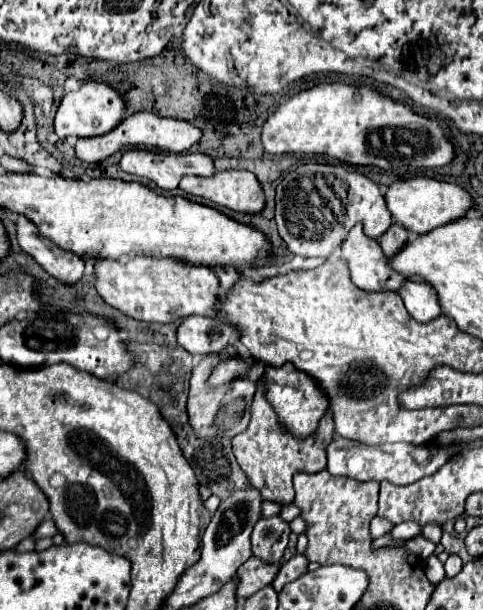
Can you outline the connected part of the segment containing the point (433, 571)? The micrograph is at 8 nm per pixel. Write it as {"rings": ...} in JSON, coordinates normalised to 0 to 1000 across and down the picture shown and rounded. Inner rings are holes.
{"rings":[[[894,910],[878,920],[878,936],[882,936],[882,946],[894,959],[907,959],[915,949],[923,949],[923,936],[919,936],[919,926]]]}

